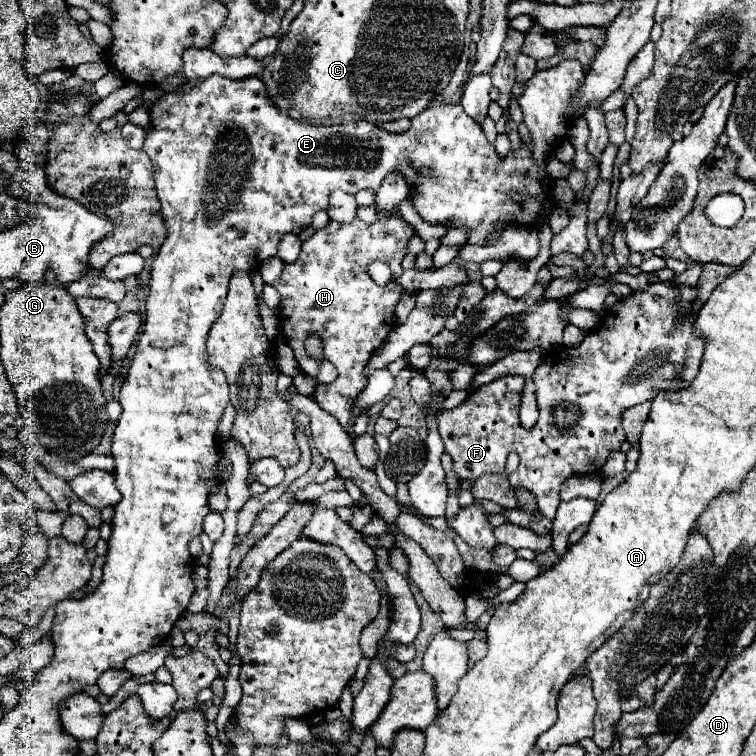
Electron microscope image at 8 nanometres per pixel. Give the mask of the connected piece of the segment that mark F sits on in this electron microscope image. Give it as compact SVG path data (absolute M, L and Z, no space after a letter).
M668 282L650 284L642 292L632 292L628 298L618 300L610 310L606 310L602 324L592 330L578 346L572 348L554 348L544 354L542 364L532 374L536 386L536 400L540 408L538 422L526 430L520 426L520 400L524 388L524 376L502 376L490 384L480 386L472 396L452 408L436 414L438 432L444 440L446 452L454 460L454 472L460 480L476 482L484 474L504 474L506 458L510 452L520 456L520 466L516 472L508 474L508 482L518 488L524 486L530 490L538 502L538 512L554 520L556 508L560 504L560 488L564 480L574 474L592 474L604 466L608 456L614 450L620 450L620 444L626 440L620 416L626 408L654 400L660 390L674 390L688 386L690 380L698 374L698 366L704 352L702 336L692 330L694 316L684 316L682 308L694 300L694 288L674 288Z

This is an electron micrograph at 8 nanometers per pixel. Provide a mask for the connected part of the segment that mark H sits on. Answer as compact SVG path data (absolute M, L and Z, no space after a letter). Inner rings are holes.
M358 218L348 226L330 222L302 244L298 260L284 264L280 278L274 282L274 288L282 296L282 336L292 346L300 370L312 378L318 376L320 360L306 354L304 338L312 332L326 338L324 358L336 366L338 378L332 384L318 382L314 400L330 412L346 432L350 432L354 424L350 414L352 404L366 386L364 366L394 328L394 308L402 294L394 278L402 274L400 262L406 256L406 242L412 234L412 226L402 218L380 218L374 226L366 226ZM376 260L390 264L392 280L386 286L378 286L368 274L368 266Z

